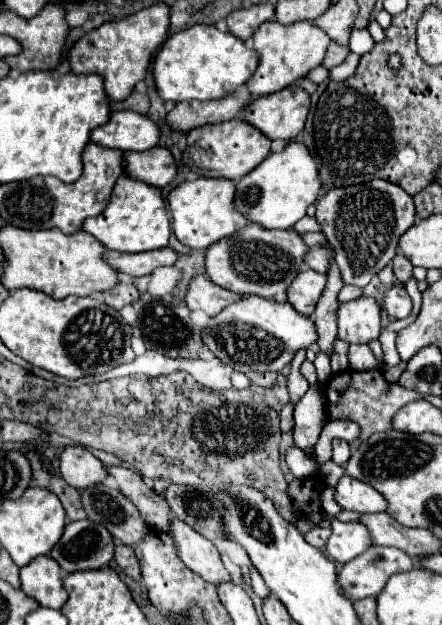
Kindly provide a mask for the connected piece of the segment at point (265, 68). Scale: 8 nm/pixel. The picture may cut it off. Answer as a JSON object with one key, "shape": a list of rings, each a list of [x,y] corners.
{"shape":[[[271,20],[261,24],[259,30],[253,34],[253,48],[259,54],[259,66],[247,82],[247,90],[253,96],[273,94],[291,86],[295,80],[305,78],[309,70],[321,64],[329,42],[329,36],[321,28],[315,28],[311,22],[295,22],[291,26],[281,26],[279,22]]]}

